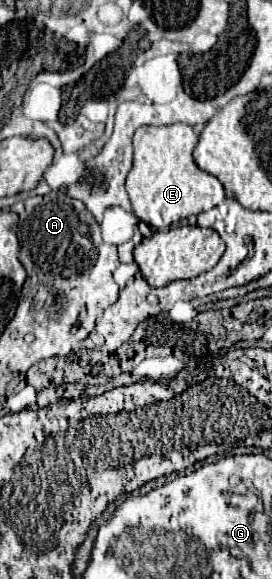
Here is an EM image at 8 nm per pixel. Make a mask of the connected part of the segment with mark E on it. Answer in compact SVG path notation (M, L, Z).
M185 123L175 125L143 125L133 135L133 167L127 175L127 193L133 215L149 227L163 229L191 215L199 215L225 199L223 185L209 173L201 171L191 151L197 145L197 133Z

